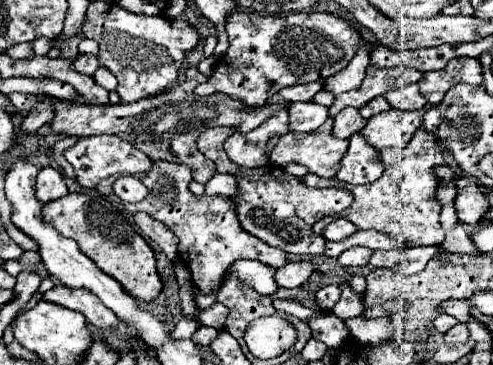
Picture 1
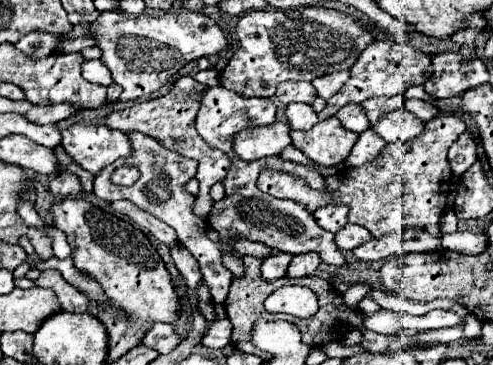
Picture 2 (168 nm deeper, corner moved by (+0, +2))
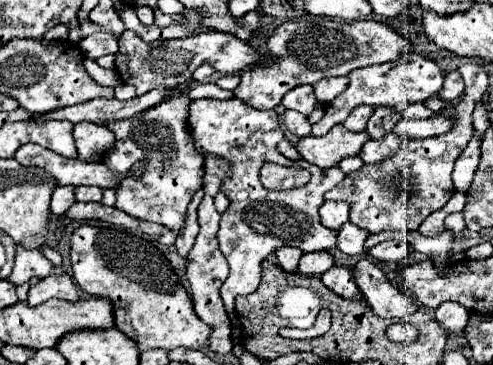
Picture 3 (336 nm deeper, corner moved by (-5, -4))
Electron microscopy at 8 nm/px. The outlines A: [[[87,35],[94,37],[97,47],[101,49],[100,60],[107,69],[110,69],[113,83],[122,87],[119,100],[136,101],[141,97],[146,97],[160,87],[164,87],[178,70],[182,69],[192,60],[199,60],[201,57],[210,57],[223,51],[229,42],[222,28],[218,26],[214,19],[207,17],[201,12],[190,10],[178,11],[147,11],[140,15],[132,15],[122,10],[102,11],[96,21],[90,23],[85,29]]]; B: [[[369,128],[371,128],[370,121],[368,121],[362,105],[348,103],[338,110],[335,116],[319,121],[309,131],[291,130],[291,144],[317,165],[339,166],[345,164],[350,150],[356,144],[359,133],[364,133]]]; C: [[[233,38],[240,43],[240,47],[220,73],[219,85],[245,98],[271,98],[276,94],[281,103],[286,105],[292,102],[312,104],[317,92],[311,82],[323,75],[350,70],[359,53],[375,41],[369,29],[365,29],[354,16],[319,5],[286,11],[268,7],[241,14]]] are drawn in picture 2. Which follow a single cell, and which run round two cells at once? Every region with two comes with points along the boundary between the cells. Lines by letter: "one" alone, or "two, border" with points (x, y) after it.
A: one
B: two, border (334, 116), (345, 128), (358, 134)
C: two, border (310, 82), (306, 80), (284, 80), (275, 88), (275, 93)

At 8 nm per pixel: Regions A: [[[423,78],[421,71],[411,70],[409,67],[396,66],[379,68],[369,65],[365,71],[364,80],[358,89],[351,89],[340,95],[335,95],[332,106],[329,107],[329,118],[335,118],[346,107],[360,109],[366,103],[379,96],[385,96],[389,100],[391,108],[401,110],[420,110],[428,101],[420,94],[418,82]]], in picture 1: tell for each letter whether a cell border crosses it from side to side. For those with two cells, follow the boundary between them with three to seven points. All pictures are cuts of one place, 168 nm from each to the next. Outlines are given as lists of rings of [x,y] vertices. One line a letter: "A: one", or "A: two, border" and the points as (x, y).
A: two, border (417, 84), (412, 82), (388, 91), (384, 95)

